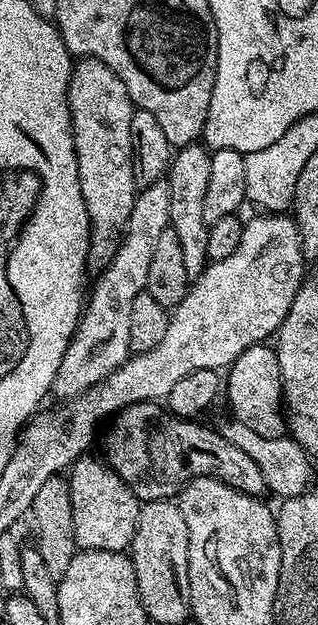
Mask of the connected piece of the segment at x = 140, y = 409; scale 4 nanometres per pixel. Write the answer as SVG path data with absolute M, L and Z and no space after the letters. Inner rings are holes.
M158 402L129 405L110 420L109 426L106 462L140 501L174 500L187 484L204 477L219 478L246 495L259 497L267 491L261 469L226 439L222 430L202 427L199 421L176 419Z

